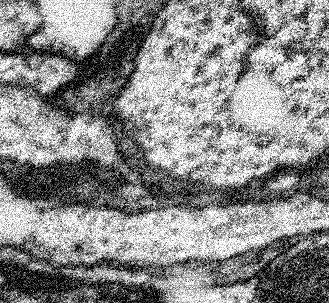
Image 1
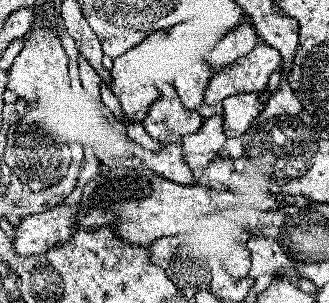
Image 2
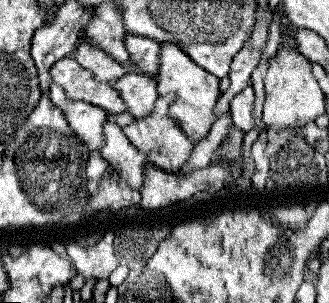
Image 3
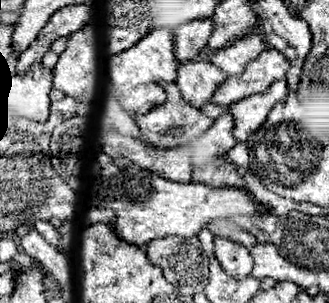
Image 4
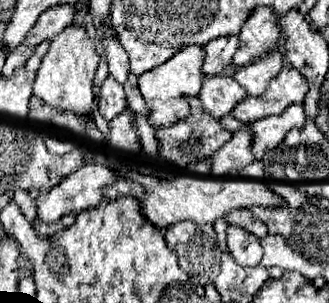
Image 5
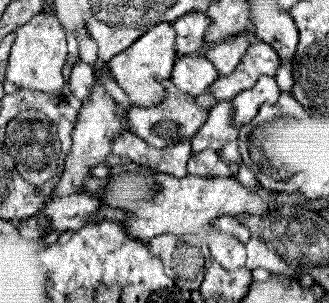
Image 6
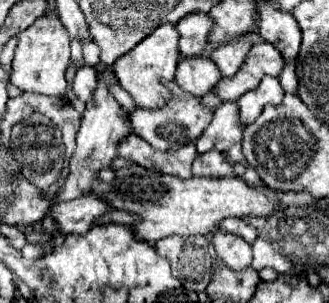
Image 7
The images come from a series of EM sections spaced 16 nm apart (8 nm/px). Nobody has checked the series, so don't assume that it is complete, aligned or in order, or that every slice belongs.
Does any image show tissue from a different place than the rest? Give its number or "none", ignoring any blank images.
1

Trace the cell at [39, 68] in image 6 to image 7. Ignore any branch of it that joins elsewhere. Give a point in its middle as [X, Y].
[42, 55]

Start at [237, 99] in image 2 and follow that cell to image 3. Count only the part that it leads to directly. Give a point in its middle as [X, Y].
[86, 120]

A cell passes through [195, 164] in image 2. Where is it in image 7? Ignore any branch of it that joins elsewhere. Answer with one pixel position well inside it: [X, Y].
[225, 130]

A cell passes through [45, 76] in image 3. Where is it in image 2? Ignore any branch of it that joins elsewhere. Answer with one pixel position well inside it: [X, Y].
[280, 32]

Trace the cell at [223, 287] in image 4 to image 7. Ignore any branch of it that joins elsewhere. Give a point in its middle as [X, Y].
[229, 295]

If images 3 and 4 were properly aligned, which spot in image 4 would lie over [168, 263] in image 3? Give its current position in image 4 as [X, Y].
[150, 287]

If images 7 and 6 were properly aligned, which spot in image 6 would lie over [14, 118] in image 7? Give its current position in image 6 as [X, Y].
[10, 114]

